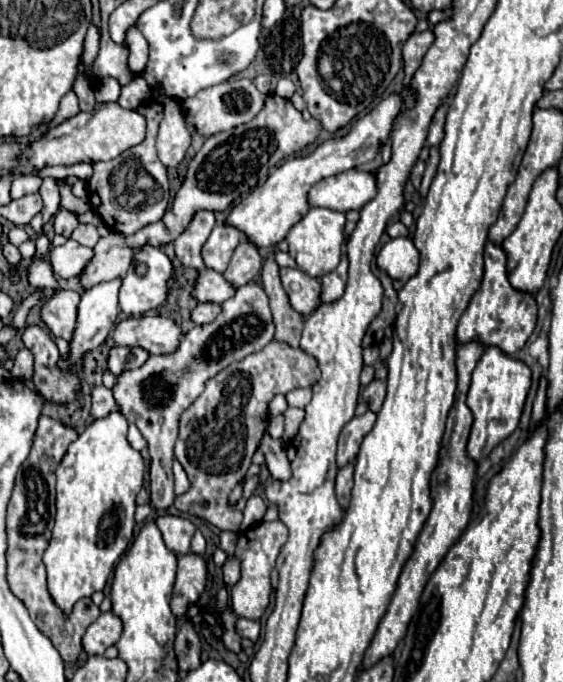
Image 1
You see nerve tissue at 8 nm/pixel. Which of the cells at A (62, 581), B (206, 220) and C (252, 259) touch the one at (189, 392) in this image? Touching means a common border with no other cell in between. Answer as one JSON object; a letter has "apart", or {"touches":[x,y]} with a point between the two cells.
{"A":{"touches":[124,416]},"B":"apart","C":{"touches":[245,283]}}

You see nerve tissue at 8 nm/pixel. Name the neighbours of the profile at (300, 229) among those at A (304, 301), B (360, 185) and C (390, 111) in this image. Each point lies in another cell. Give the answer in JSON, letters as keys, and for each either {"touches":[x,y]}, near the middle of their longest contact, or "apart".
{"A":{"touches":[308,273]},"B":{"touches":[329,208]},"C":{"touches":[297,221]}}

